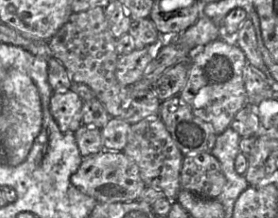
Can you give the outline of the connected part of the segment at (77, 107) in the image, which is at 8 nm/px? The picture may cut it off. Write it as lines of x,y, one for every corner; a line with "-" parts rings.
71,89
53,92
50,111
63,133
74,133
83,124
83,103

